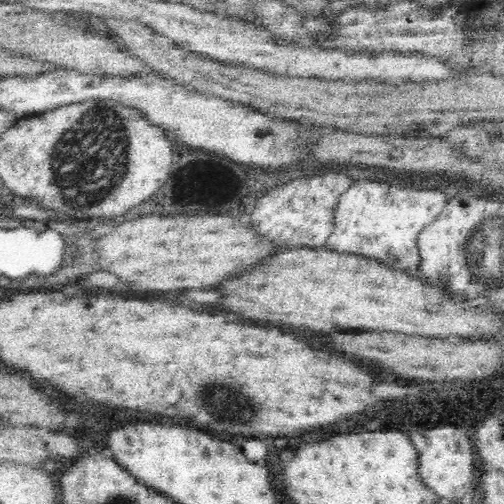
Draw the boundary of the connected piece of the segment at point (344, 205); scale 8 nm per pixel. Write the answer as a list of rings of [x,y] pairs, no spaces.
[[[356,180],[350,190],[344,192],[338,200],[334,216],[336,228],[324,247],[376,258],[380,262],[386,262],[388,266],[416,274],[422,260],[416,244],[418,234],[420,230],[424,230],[424,226],[438,218],[446,202],[448,198],[442,190],[414,190],[388,182]]]

